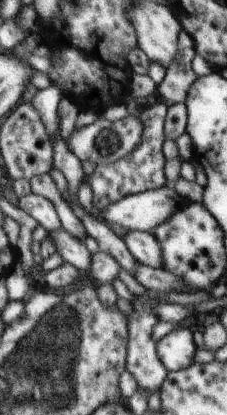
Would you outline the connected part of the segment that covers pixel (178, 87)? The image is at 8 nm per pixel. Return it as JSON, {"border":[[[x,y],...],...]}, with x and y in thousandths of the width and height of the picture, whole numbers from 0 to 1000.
{"border":[[[797,72],[789,82],[789,125],[753,159],[736,164],[722,193],[696,207],[705,241],[780,251],[811,241],[824,214],[868,183],[841,171],[837,149],[859,135],[841,89]]]}

